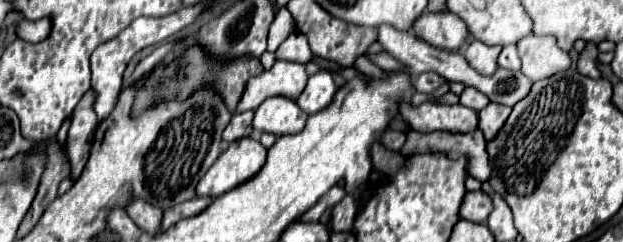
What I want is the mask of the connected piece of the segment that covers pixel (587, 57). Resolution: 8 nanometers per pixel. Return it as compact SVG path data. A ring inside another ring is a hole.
M586 42L584 50L578 56L578 72L584 76L590 76L592 79L599 79L601 77L600 70L597 68L597 55L599 51L597 45L593 42Z

